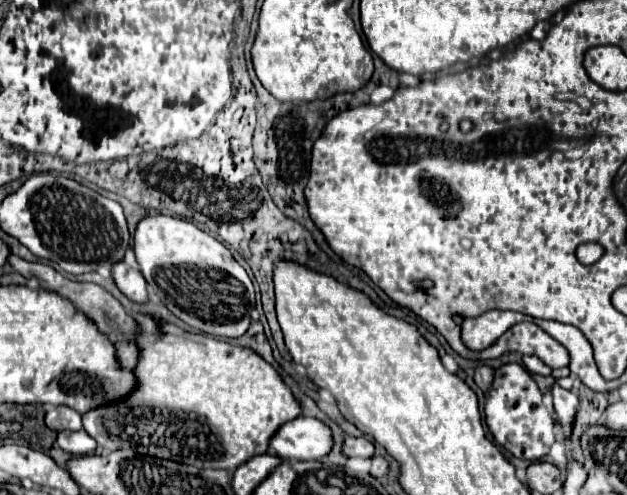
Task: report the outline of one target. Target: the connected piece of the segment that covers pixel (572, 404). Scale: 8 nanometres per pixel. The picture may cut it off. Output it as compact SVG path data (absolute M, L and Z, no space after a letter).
M553 385L551 391L553 391L553 405L555 405L555 413L557 413L557 423L565 435L565 439L569 439L573 433L575 415L579 411L579 397L561 389L559 385Z

